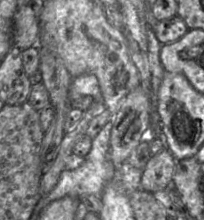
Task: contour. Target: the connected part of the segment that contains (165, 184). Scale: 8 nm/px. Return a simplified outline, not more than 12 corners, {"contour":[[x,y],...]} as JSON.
{"contour":[[168,149],[152,156],[142,189],[172,187],[176,162]]}

